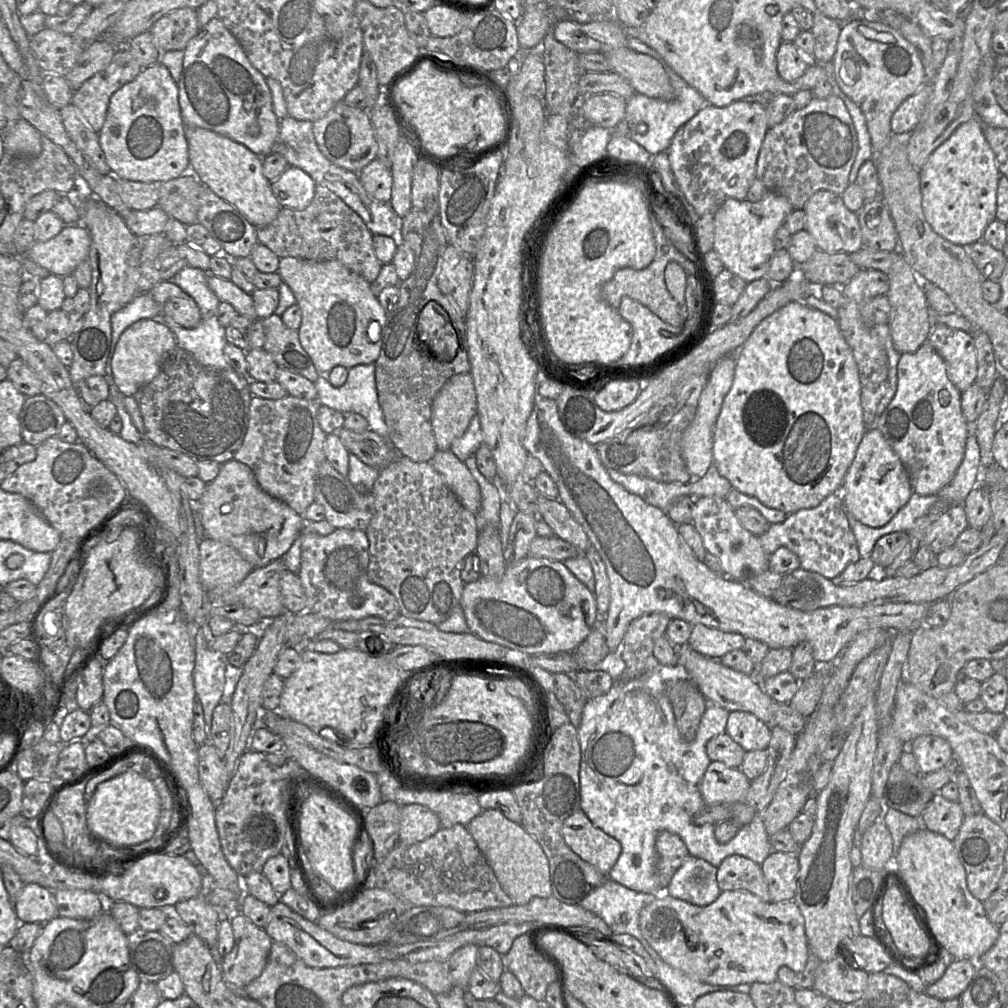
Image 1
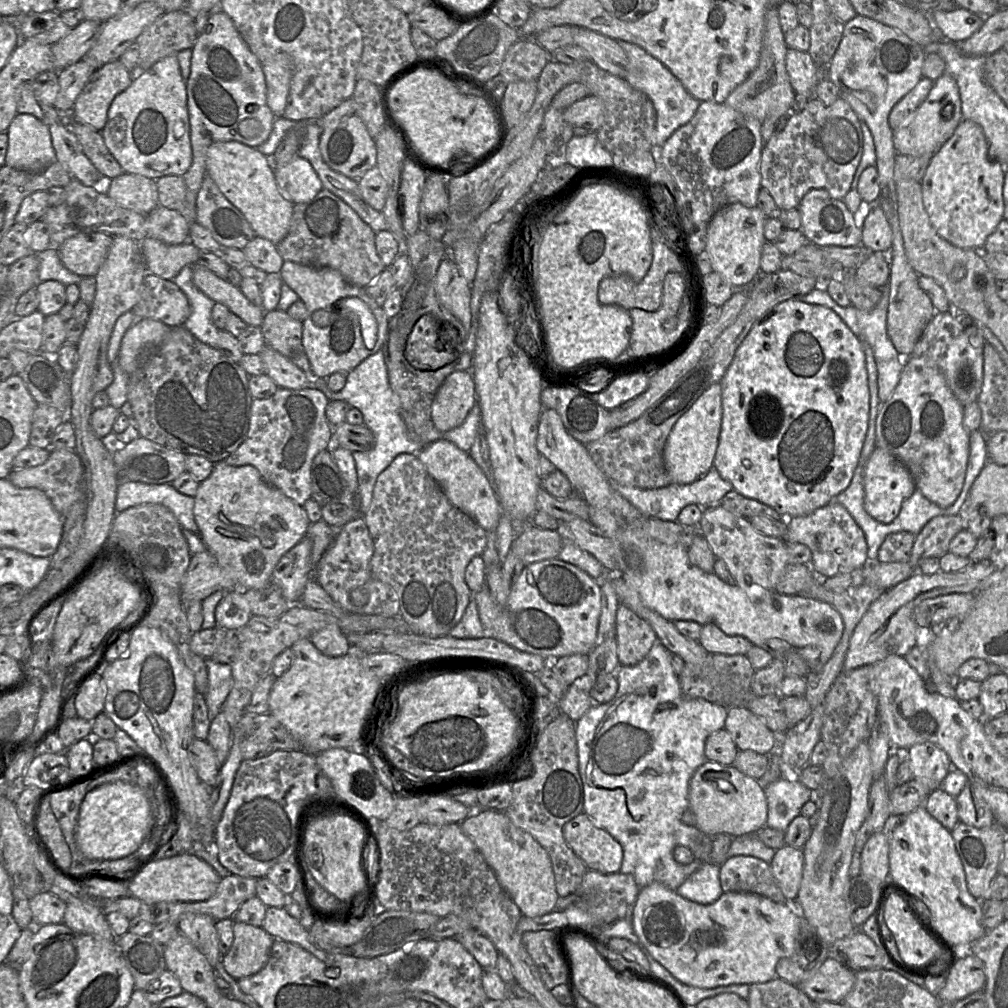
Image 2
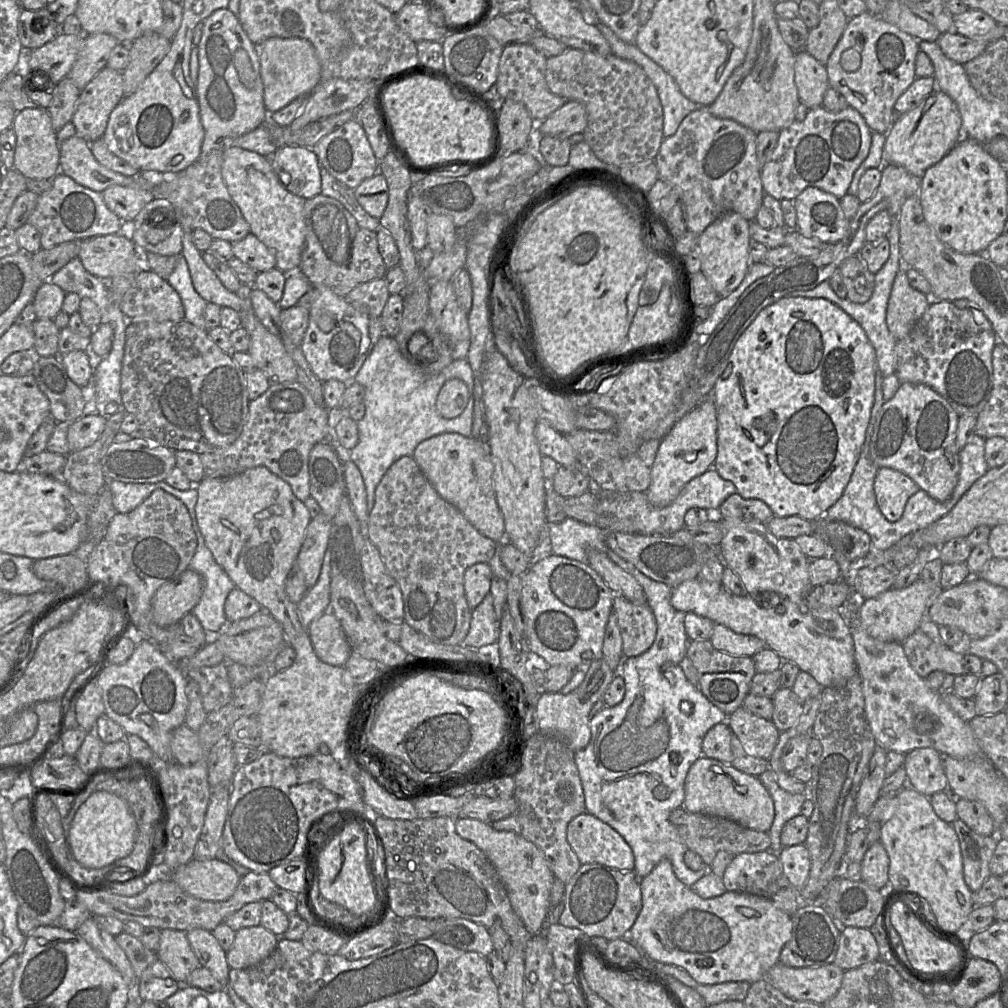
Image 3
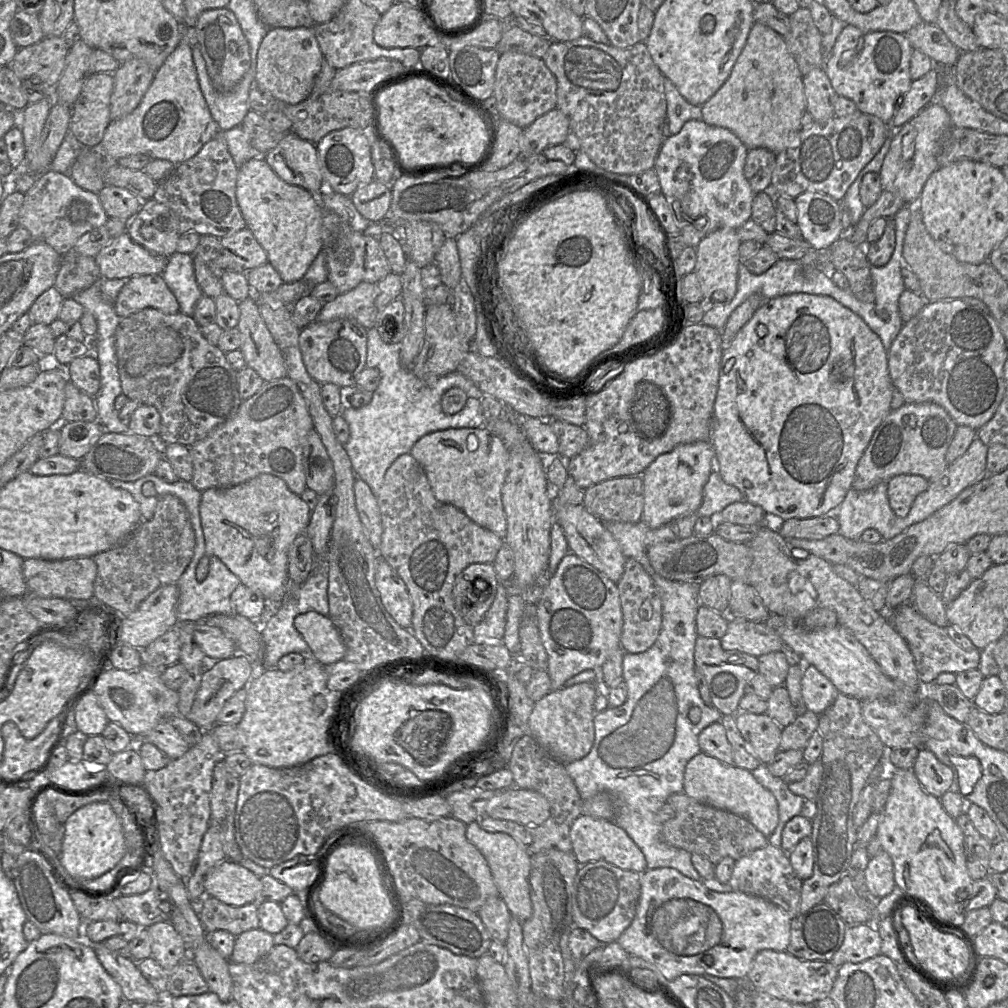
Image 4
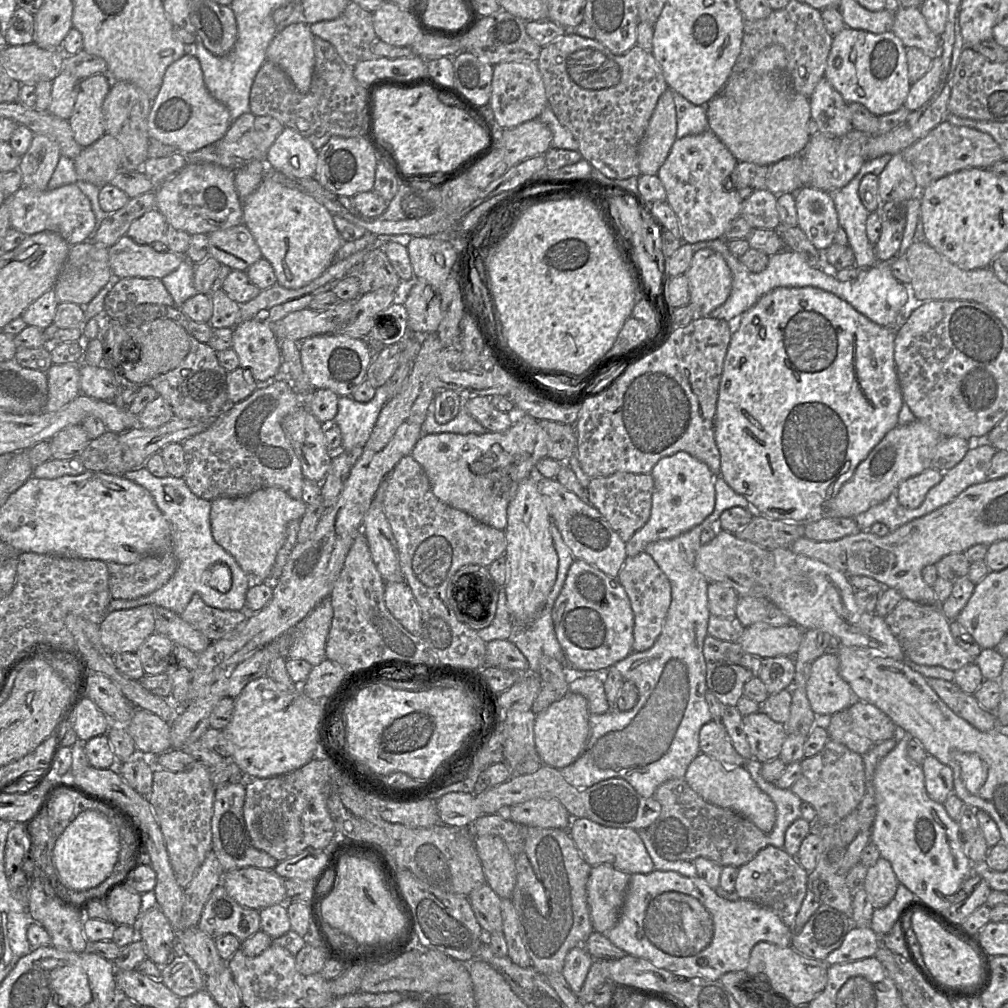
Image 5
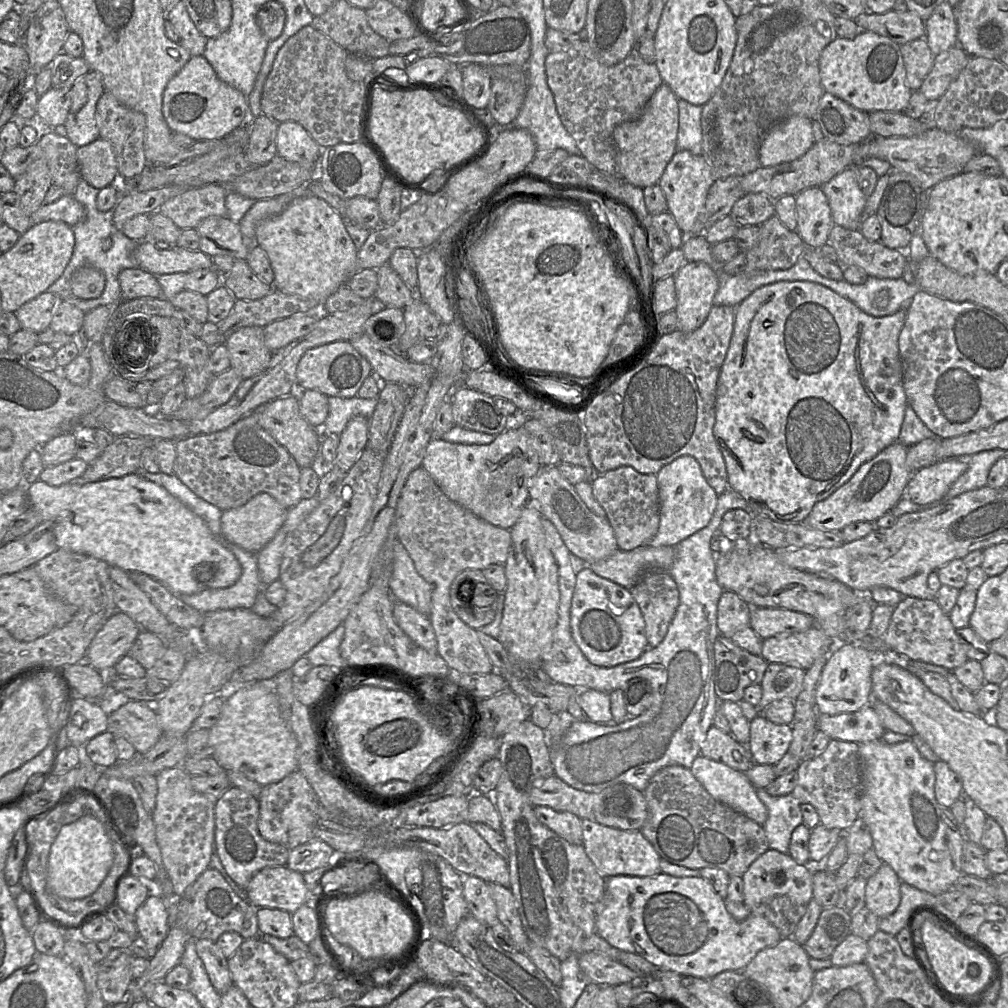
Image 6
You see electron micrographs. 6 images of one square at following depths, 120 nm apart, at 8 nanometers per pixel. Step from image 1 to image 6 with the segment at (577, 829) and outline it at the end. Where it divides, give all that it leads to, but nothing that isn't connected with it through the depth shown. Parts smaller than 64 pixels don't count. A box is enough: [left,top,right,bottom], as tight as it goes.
[582,819,660,878]

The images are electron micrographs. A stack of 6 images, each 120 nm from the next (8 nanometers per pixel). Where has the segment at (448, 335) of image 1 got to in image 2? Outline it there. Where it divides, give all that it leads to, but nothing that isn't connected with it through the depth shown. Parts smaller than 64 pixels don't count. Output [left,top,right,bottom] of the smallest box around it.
[404,314,455,371]

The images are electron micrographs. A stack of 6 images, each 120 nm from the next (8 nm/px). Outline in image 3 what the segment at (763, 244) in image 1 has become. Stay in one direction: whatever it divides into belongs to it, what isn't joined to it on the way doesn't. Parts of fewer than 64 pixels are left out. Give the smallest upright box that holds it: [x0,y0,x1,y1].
[696,212,751,297]

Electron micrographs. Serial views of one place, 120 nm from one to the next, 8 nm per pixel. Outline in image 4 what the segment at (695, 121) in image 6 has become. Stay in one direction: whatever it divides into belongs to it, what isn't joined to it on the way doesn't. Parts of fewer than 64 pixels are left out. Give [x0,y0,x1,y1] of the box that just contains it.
[664,77,702,134]

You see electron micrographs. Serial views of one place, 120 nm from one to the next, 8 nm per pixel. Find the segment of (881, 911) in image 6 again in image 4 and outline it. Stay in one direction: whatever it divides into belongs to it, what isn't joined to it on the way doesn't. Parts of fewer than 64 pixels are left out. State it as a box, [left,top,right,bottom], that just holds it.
[864,850,896,900]

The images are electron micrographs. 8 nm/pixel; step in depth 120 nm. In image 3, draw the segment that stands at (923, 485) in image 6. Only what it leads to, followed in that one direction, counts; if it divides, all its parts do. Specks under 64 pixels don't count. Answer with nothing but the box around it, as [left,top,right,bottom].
[874,467,919,522]

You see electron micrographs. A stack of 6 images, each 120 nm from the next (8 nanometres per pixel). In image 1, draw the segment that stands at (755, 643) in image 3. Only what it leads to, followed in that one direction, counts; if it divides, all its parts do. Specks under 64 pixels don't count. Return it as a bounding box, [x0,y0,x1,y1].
[687,624,745,660]

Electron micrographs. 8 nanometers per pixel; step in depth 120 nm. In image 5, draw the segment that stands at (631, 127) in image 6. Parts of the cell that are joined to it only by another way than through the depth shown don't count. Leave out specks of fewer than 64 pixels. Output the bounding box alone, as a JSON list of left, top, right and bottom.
[639,87,676,175]

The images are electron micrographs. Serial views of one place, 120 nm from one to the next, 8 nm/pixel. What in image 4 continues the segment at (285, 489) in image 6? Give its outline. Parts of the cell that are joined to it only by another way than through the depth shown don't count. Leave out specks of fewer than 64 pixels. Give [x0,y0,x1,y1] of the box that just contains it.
[189,376,314,496]

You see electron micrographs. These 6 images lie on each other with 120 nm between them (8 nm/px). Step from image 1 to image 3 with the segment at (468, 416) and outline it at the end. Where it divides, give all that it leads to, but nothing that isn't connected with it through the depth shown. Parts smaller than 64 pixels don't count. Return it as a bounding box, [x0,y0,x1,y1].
[436,378,470,419]

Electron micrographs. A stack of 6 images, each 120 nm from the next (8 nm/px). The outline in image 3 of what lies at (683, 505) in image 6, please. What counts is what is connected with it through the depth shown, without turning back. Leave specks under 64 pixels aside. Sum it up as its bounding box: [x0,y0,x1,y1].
[646,396,717,508]

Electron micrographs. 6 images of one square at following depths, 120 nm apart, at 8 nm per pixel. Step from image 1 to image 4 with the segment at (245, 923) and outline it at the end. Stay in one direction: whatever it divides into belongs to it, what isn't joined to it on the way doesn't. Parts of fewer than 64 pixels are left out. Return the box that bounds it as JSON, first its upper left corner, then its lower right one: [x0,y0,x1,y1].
[229,928,274,964]

